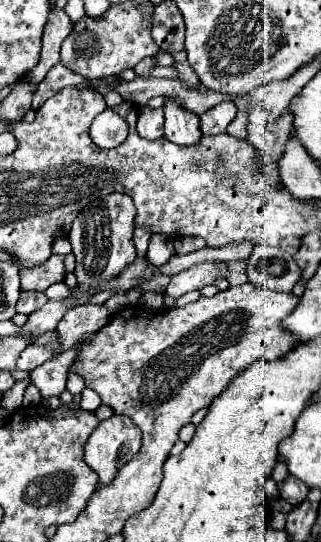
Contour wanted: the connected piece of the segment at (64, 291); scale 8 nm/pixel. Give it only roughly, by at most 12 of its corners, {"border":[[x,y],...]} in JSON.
{"border":[[64,282],[55,283],[45,290],[48,299],[60,301],[70,297]]}

